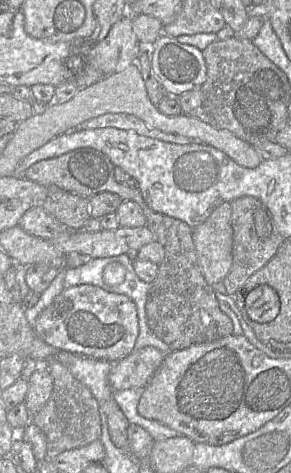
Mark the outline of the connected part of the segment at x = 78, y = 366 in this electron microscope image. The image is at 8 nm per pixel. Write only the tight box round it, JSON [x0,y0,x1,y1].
[55,351,114,440]

